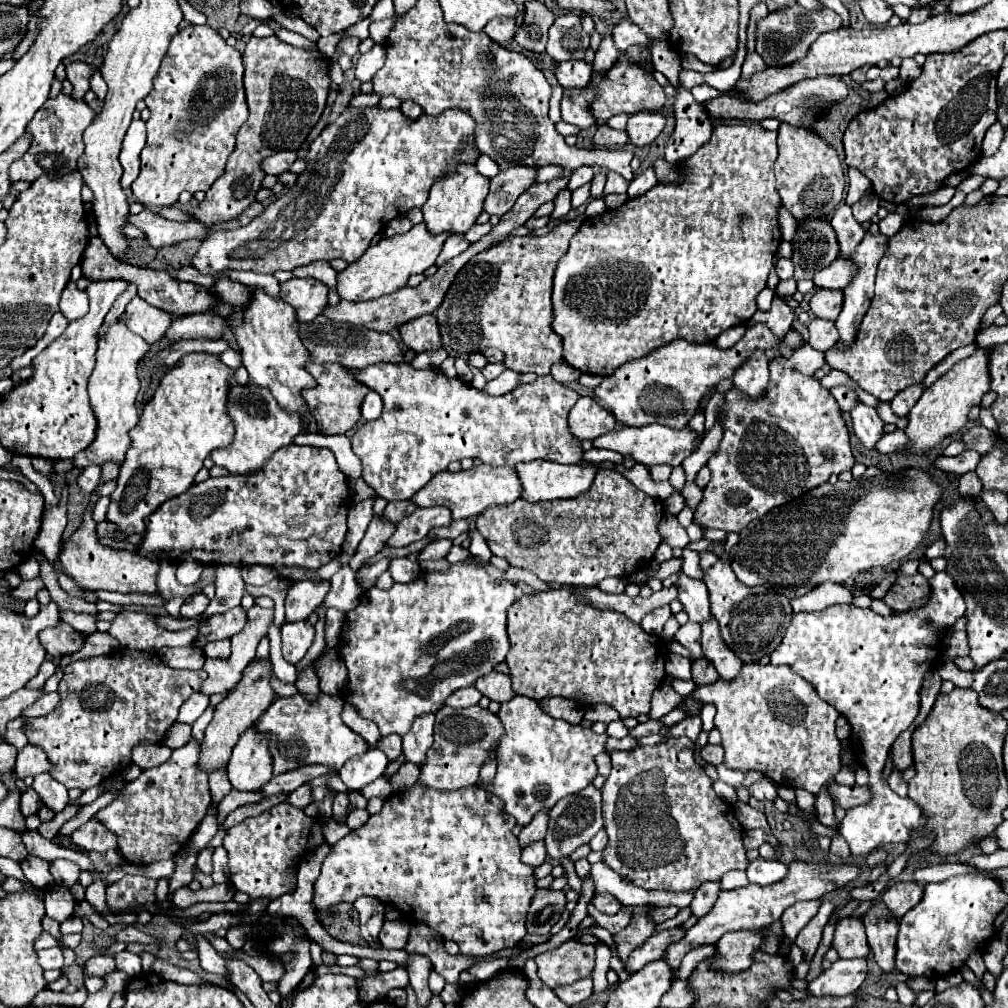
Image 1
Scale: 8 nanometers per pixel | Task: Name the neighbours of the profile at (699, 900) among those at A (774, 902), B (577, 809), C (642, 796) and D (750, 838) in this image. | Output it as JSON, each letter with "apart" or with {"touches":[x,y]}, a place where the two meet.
{"A":{"touches":[712,905]},"B":"apart","C":{"touches":[706,882]},"D":"apart"}

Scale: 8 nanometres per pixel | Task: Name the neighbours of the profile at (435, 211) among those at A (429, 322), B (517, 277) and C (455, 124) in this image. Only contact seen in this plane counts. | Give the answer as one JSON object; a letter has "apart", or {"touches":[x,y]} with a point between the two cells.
{"A":"apart","B":"apart","C":{"touches":[443,177]}}

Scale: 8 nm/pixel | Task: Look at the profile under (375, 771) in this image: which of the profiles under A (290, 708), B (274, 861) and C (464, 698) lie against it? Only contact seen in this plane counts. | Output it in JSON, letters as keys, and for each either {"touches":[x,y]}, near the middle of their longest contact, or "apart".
{"A":{"touches":[353,757]},"B":"apart","C":"apart"}

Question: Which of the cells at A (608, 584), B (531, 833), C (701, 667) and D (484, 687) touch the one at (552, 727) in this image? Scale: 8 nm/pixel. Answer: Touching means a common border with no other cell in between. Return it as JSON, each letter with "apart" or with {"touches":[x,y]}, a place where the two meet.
{"A":"apart","B":{"touches":[535,815]},"C":"apart","D":{"touches":[508,700]}}

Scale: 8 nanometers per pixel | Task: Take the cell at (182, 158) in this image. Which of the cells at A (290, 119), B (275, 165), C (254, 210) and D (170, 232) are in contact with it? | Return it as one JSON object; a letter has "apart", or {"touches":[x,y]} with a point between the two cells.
{"A":{"touches":[240,126]},"B":"apart","C":"apart","D":{"touches":[150,210]}}

